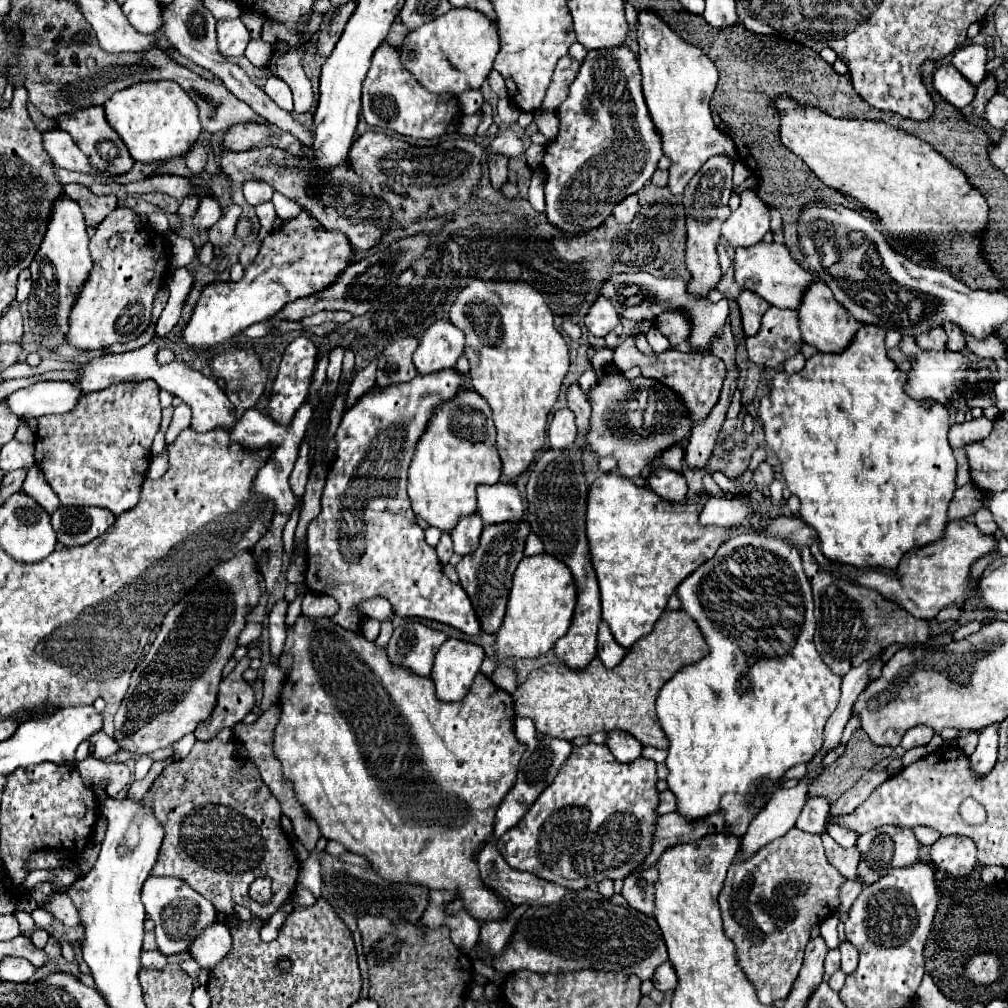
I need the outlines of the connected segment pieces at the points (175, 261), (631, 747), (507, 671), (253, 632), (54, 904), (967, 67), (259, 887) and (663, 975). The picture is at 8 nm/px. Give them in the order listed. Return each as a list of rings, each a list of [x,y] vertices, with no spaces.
[[[172,234],[170,238],[170,258],[172,266],[188,266],[196,258],[196,246],[190,238],[182,238],[178,234]]]
[[[610,730],[604,744],[612,750],[616,760],[620,760],[620,762],[632,762],[632,760],[640,758],[640,754],[642,754],[642,744],[634,736],[630,736],[622,730]]]
[[[498,662],[498,670],[492,674],[492,682],[496,686],[500,686],[506,692],[514,692],[516,690],[516,676],[514,676],[514,668],[508,666],[500,666]]]
[[[248,622],[244,632],[240,634],[240,644],[250,644],[254,640],[258,640],[262,636],[262,630],[264,630],[264,624],[262,622]]]
[[[54,894],[52,902],[48,902],[44,908],[66,926],[80,926],[82,924],[78,908],[74,906],[74,902],[66,894]]]
[[[968,44],[956,50],[952,64],[974,84],[978,86],[984,80],[986,72],[986,46],[984,44]]]
[[[256,878],[252,884],[250,884],[250,898],[256,900],[256,902],[262,902],[266,904],[270,900],[270,878]]]
[[[670,962],[660,964],[660,966],[656,968],[654,976],[652,976],[652,984],[654,984],[654,988],[660,990],[660,992],[672,992],[674,986],[676,986],[676,982],[678,982],[678,980],[676,980],[676,972],[674,972],[674,968],[672,968]]]

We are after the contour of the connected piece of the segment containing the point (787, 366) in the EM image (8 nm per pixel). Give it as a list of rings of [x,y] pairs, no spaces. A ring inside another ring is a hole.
[[[801,352],[796,354],[794,357],[788,359],[784,365],[784,371],[788,374],[794,374],[799,372],[805,366],[806,359]]]

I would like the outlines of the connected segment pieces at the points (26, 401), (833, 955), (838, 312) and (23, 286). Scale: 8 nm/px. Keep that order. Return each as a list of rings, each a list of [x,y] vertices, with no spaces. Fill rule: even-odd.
[[[38,382],[8,396],[16,416],[46,416],[72,412],[82,390],[70,382]]]
[[[830,950],[830,952],[826,954],[824,966],[826,966],[826,974],[832,976],[832,974],[840,968],[840,950]]]
[[[822,280],[814,282],[810,290],[806,290],[806,296],[798,308],[798,316],[804,342],[816,346],[820,352],[832,352],[832,354],[840,354],[842,350],[846,350],[854,340],[858,328],[862,328],[864,324],[846,312],[846,308],[834,298],[832,290]]]
[[[22,270],[20,272],[20,278],[18,278],[18,296],[16,296],[16,302],[24,302],[28,298],[28,292],[32,288],[32,280],[30,280],[30,270]]]

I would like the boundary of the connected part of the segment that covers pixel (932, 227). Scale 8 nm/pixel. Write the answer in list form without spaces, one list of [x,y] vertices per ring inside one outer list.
[[[776,98],[774,110],[780,114],[780,140],[830,188],[858,202],[860,208],[878,216],[882,234],[896,244],[914,246],[918,252],[930,256],[936,268],[946,268],[954,278],[962,280],[972,290],[998,290],[1004,292],[1002,280],[994,274],[990,264],[982,260],[982,232],[988,226],[986,198],[968,182],[964,172],[938,154],[930,144],[886,122],[872,120],[846,120],[832,118],[816,106],[802,106],[792,98]]]

